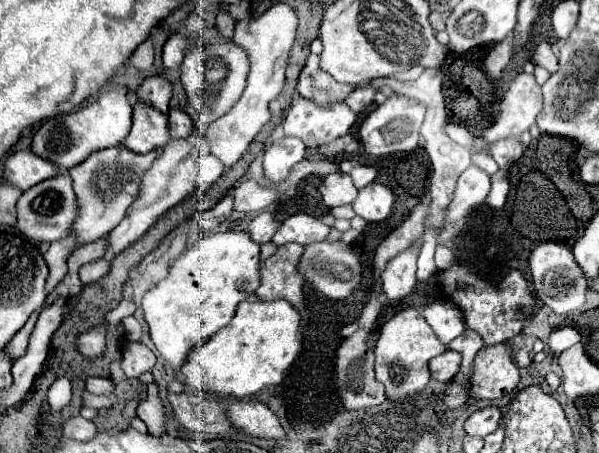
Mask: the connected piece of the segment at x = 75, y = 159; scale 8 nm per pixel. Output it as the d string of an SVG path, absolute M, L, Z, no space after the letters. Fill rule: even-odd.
M127 87L111 89L103 93L99 99L87 103L85 107L73 113L59 115L51 121L45 121L39 127L39 131L33 135L31 151L37 157L53 163L61 173L67 173L73 165L81 163L89 153L121 145L121 139L125 139L131 127L131 109L133 107L127 97Z

